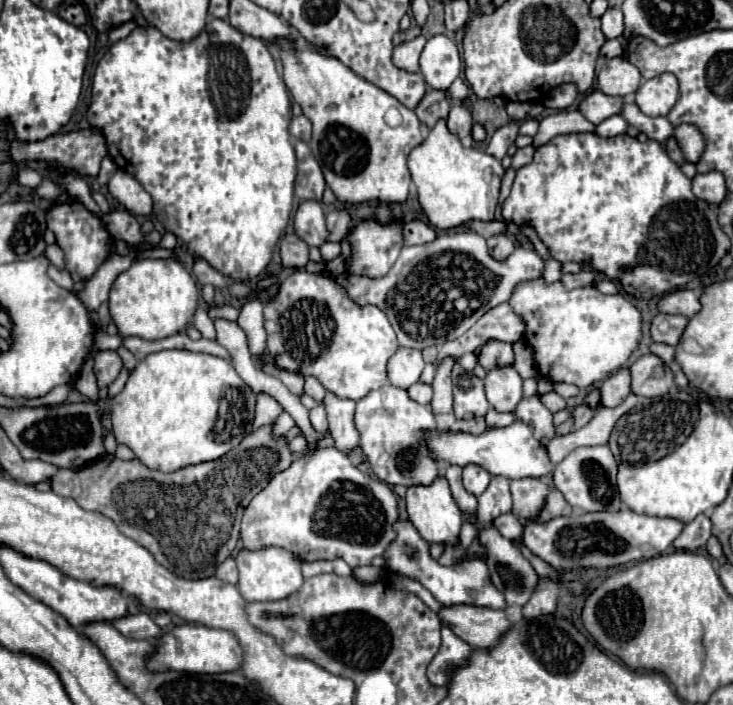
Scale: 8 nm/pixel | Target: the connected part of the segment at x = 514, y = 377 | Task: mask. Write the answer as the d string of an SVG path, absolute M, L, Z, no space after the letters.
M513 367L491 369L485 377L485 393L499 413L513 413L523 399L523 379Z

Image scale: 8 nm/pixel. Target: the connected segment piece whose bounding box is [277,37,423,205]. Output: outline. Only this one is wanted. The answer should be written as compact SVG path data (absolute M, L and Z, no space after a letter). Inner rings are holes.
M297 37L297 43L277 41L277 49L283 61L285 85L293 101L301 105L303 115L313 123L309 147L335 197L353 205L373 199L403 203L411 185L407 157L411 149L423 143L417 115L387 91L355 75L341 61L317 53L309 43L301 49L301 37ZM389 107L401 111L403 123L399 127L389 127L385 123L383 115ZM345 129L357 135L345 135Z

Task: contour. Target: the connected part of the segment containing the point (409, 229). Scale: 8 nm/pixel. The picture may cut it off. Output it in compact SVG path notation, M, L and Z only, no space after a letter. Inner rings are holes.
M411 221L405 223L405 243L407 245L421 245L421 243L429 243L437 237L435 229L423 221Z

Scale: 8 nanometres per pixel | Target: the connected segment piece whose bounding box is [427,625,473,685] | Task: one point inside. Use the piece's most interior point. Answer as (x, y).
(454, 653)

